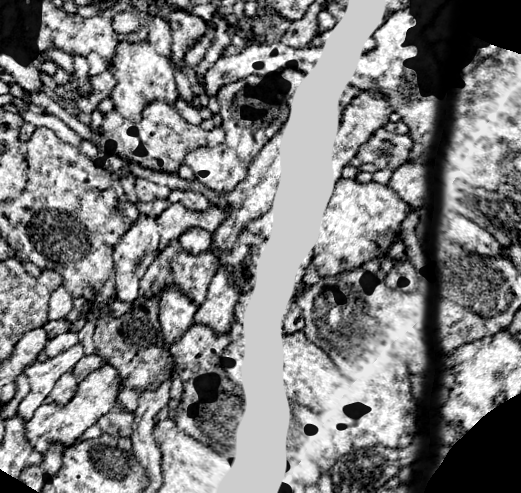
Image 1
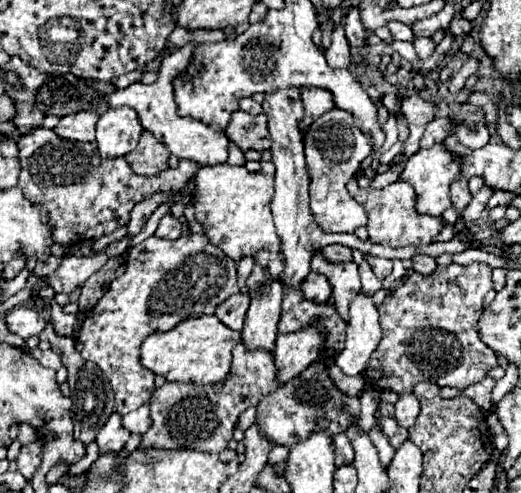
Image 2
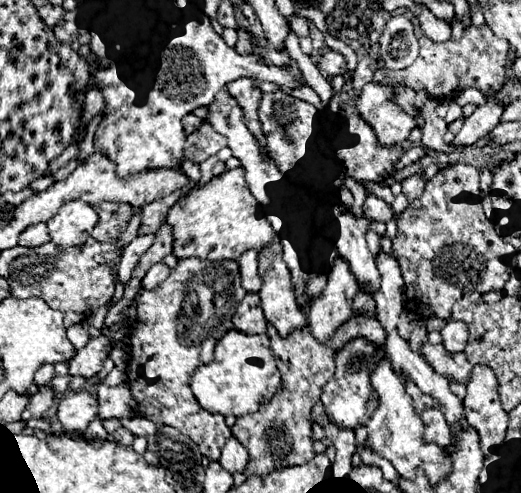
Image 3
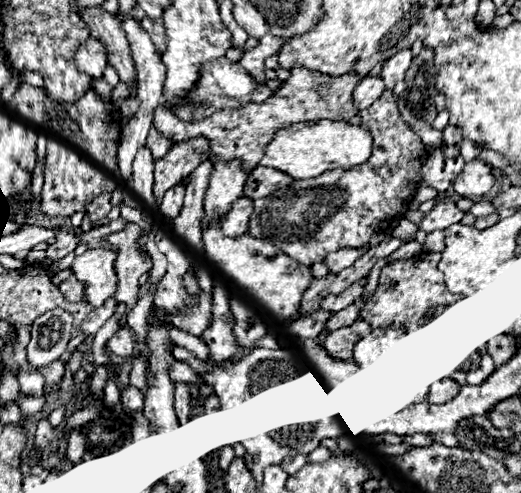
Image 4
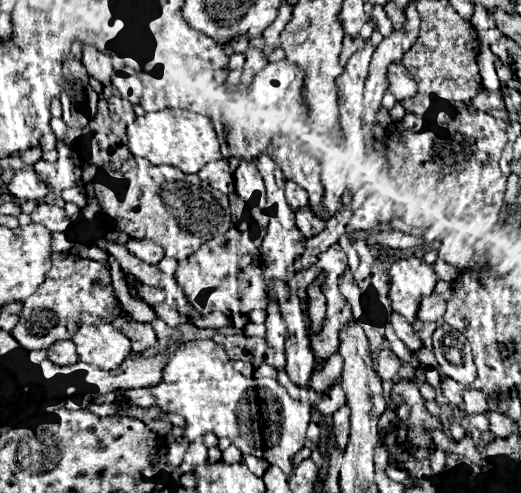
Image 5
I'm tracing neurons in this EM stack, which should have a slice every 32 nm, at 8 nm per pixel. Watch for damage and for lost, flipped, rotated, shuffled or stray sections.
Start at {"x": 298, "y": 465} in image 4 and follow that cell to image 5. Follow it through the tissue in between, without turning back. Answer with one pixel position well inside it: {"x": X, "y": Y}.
{"x": 256, "y": 466}

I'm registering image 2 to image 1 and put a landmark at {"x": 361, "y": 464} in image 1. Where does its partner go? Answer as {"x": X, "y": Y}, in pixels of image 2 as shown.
{"x": 95, "y": 388}

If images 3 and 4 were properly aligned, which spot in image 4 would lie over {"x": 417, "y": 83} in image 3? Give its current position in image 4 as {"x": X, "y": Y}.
{"x": 52, "y": 292}

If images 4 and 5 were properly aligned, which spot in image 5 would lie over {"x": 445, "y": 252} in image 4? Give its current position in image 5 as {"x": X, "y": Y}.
{"x": 46, "y": 252}

